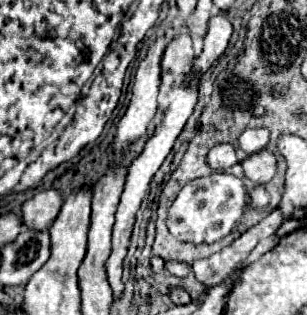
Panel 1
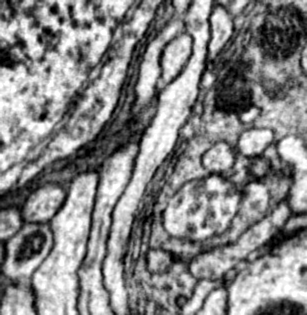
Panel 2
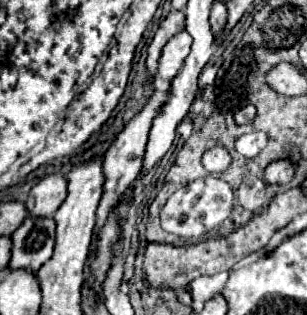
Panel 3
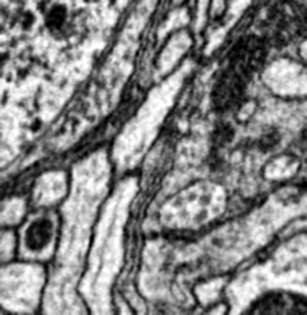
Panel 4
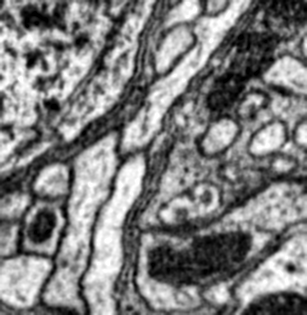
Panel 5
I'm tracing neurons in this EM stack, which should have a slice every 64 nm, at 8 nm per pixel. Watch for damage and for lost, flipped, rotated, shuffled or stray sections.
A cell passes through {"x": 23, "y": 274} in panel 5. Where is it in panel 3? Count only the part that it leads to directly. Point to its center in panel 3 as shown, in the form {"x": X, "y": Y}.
{"x": 18, "y": 295}

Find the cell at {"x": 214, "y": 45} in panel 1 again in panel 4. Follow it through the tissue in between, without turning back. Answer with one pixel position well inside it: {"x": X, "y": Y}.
{"x": 218, "y": 5}

